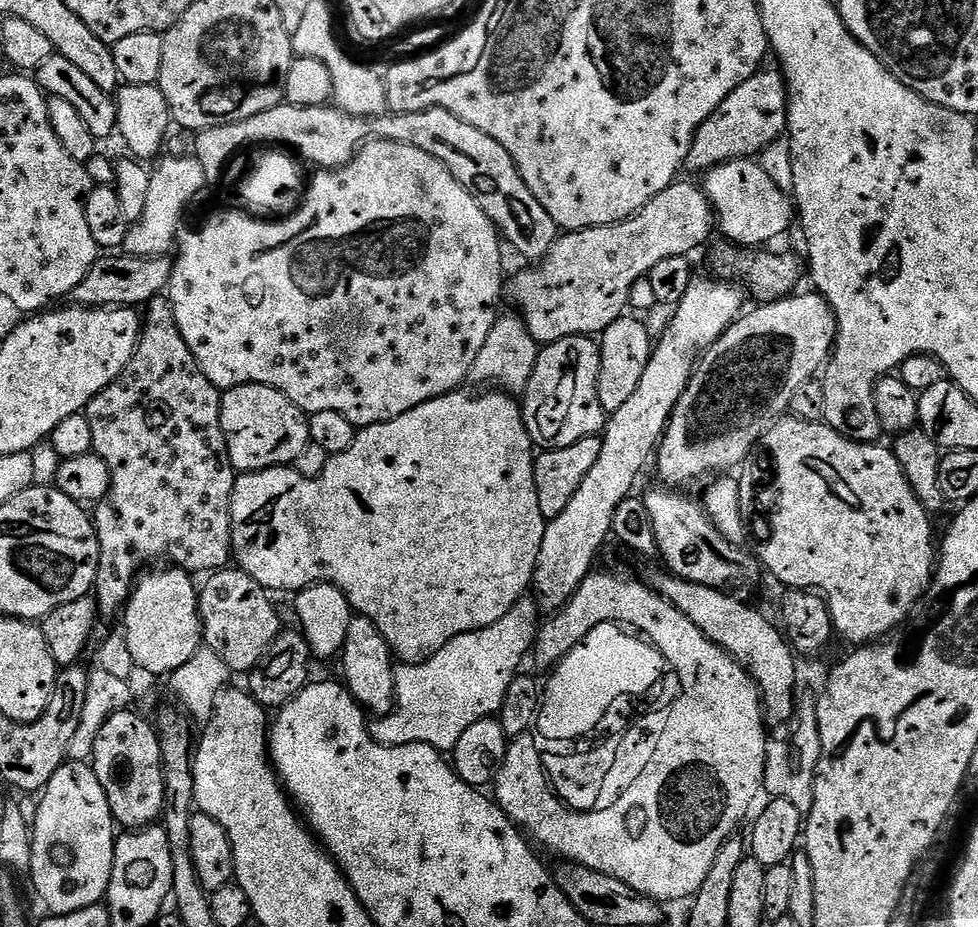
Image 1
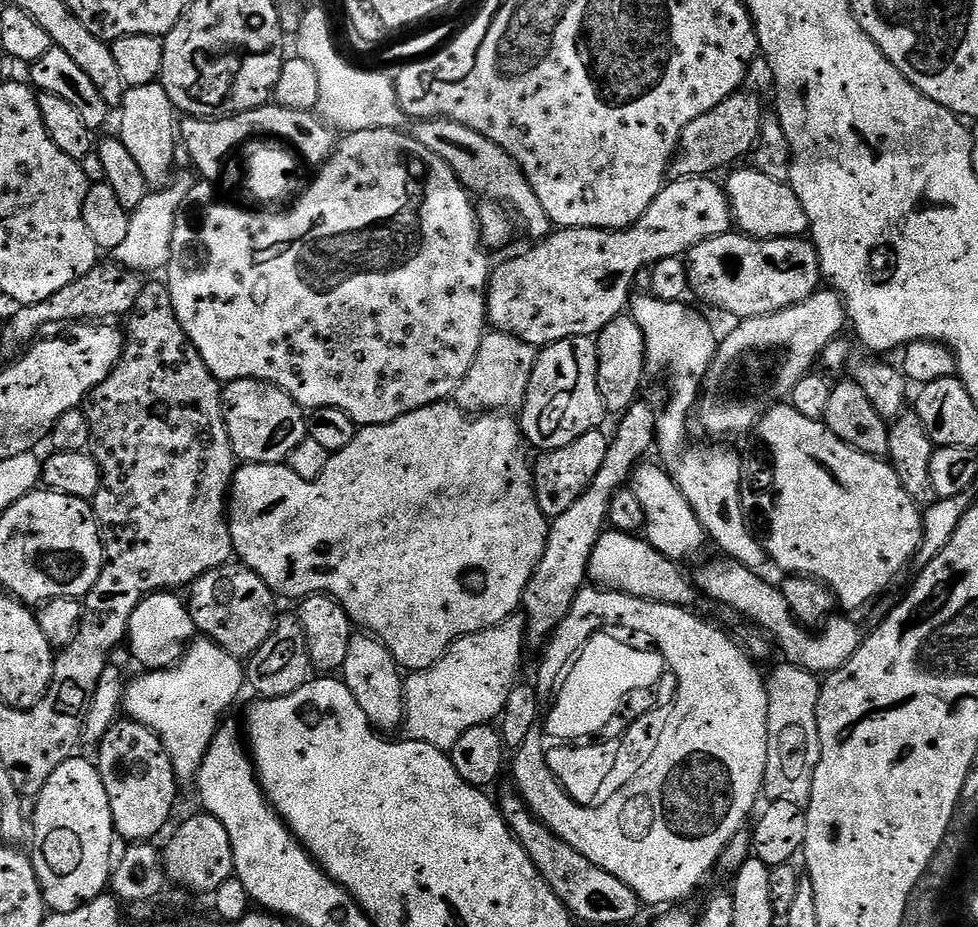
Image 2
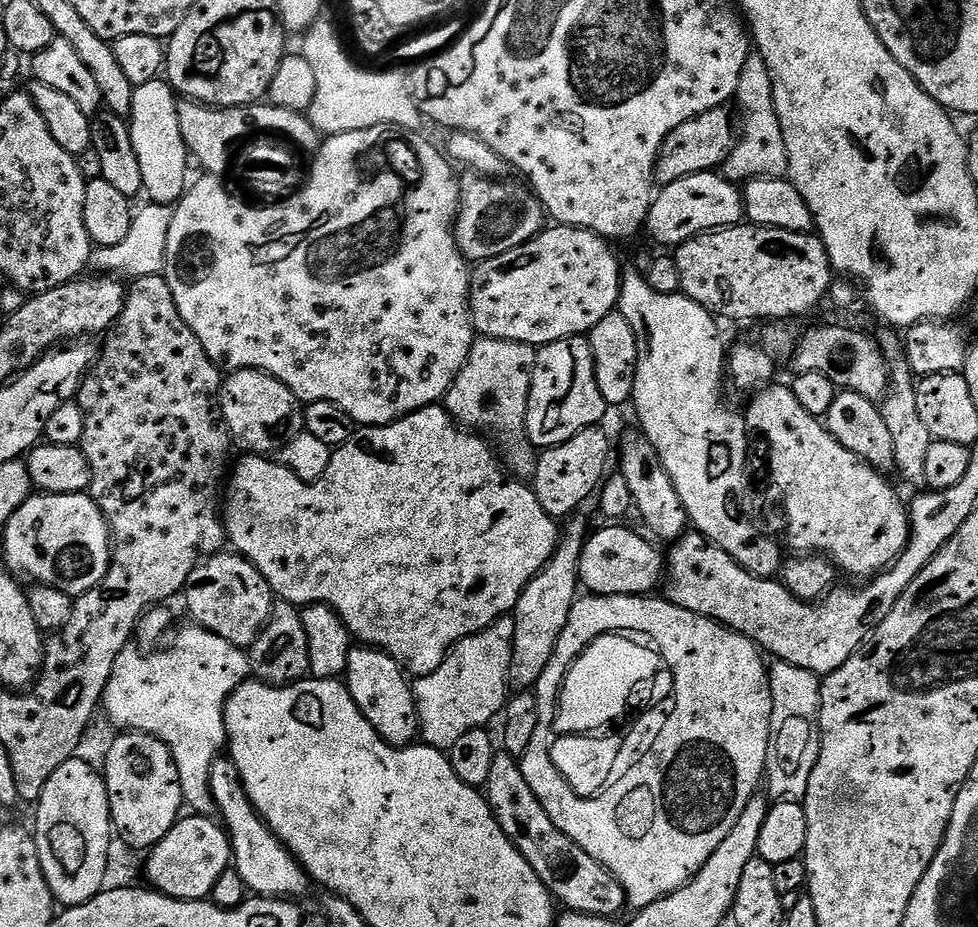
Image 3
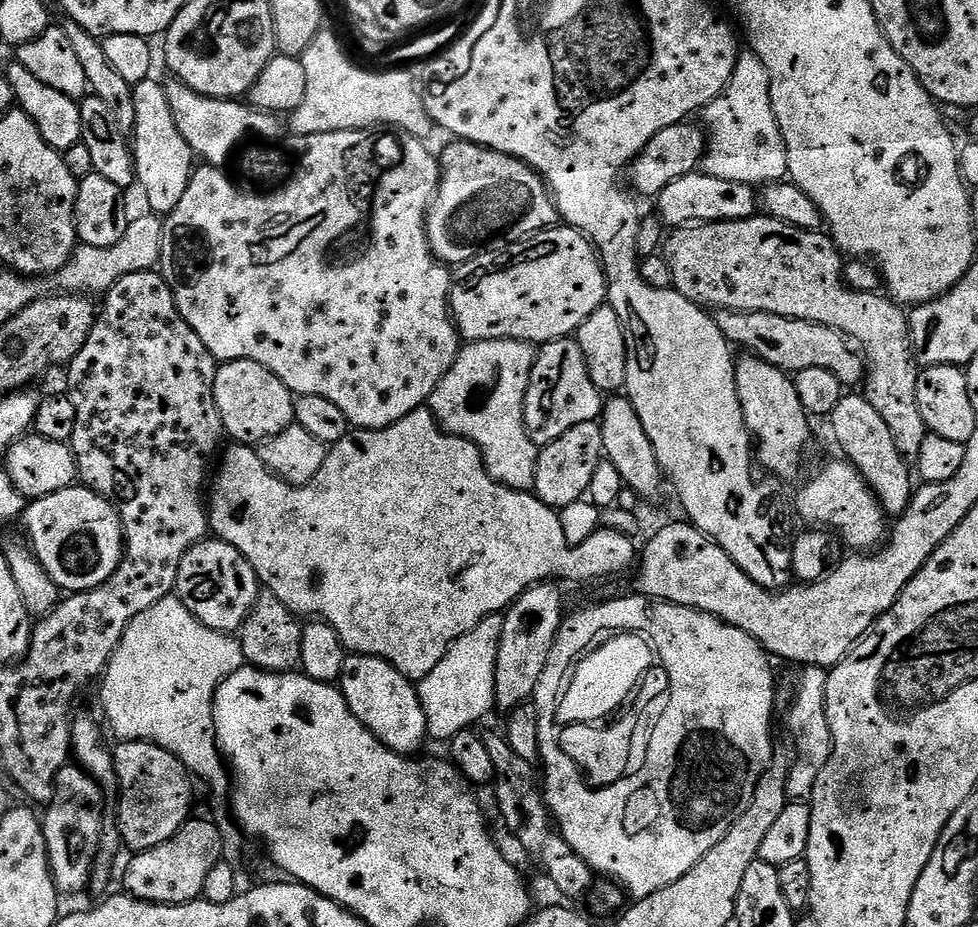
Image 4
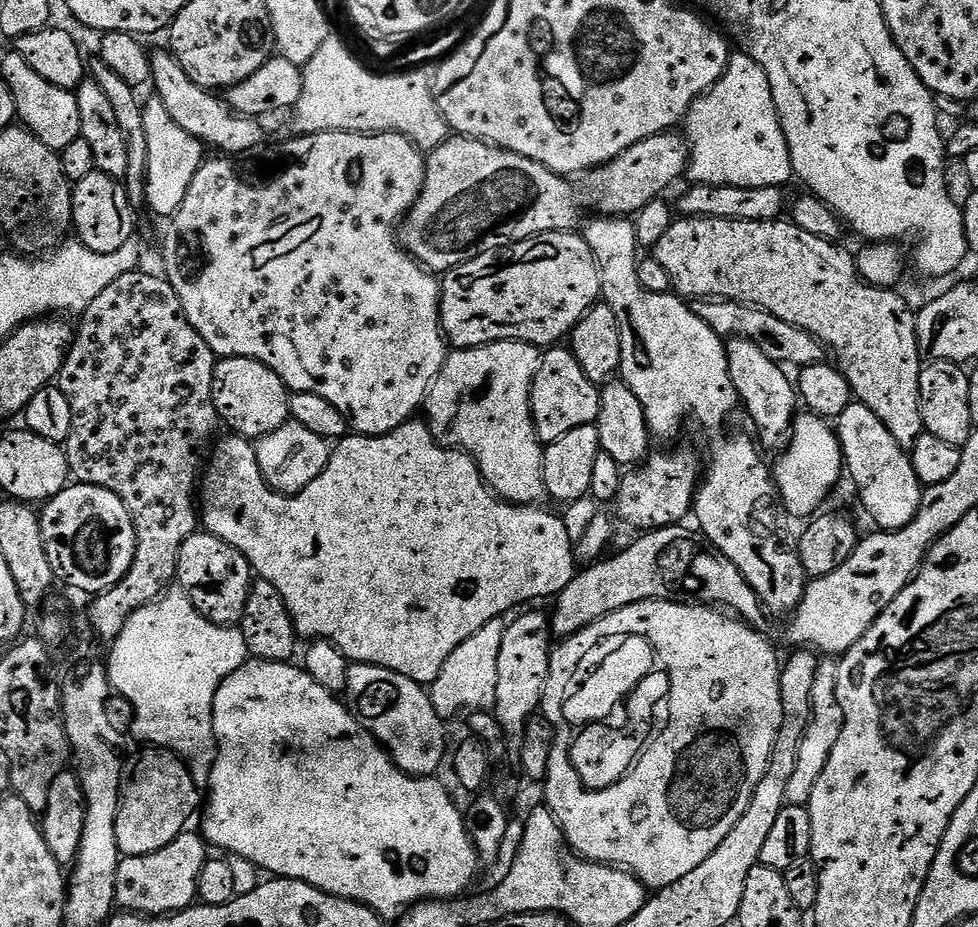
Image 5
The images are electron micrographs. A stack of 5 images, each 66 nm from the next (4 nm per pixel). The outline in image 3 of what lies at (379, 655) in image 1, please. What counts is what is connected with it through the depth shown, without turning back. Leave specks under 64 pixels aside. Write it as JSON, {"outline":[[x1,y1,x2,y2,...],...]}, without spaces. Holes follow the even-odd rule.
{"outline":[[353,646,348,651,348,665,343,679,358,710,362,710,366,722,370,722,370,726,384,741,408,746,417,739,416,694,409,677,394,658,374,648]]}

